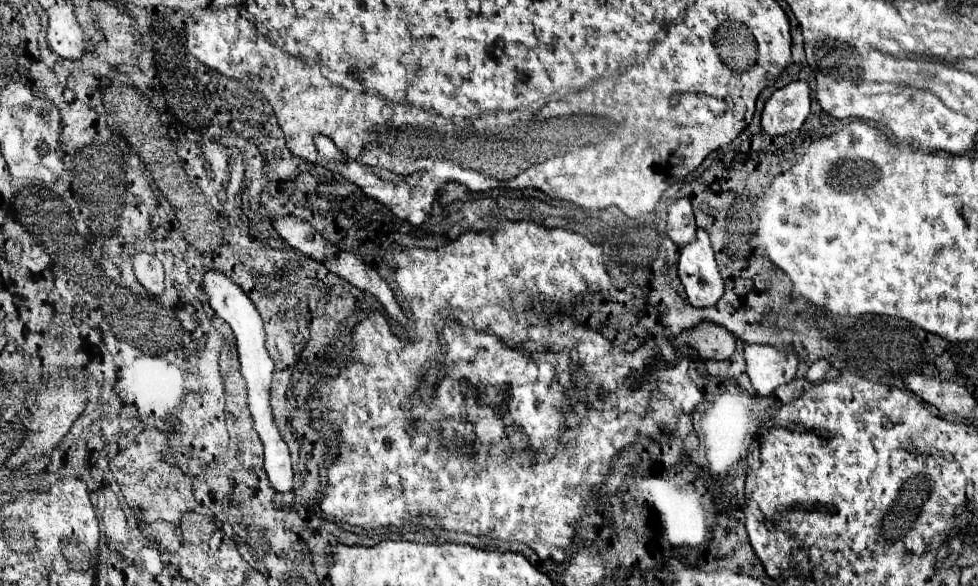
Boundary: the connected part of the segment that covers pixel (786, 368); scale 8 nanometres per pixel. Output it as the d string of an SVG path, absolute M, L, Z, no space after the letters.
M747 344L745 360L751 384L761 396L769 396L779 386L795 380L799 364L795 352L777 350L765 344Z

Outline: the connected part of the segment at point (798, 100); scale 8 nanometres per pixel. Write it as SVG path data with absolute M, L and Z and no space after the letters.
M791 82L773 92L765 102L761 128L771 136L783 136L803 126L811 112L811 92L807 82Z

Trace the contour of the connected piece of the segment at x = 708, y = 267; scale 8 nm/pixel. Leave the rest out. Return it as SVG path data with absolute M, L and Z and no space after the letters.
M701 228L697 230L697 238L681 248L679 278L695 308L715 306L723 296L723 278L719 274L709 236Z

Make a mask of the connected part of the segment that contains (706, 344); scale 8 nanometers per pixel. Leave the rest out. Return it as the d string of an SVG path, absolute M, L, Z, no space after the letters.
M701 322L693 330L681 332L673 340L673 346L691 346L697 350L701 360L727 360L735 352L735 336L731 336L723 326Z

